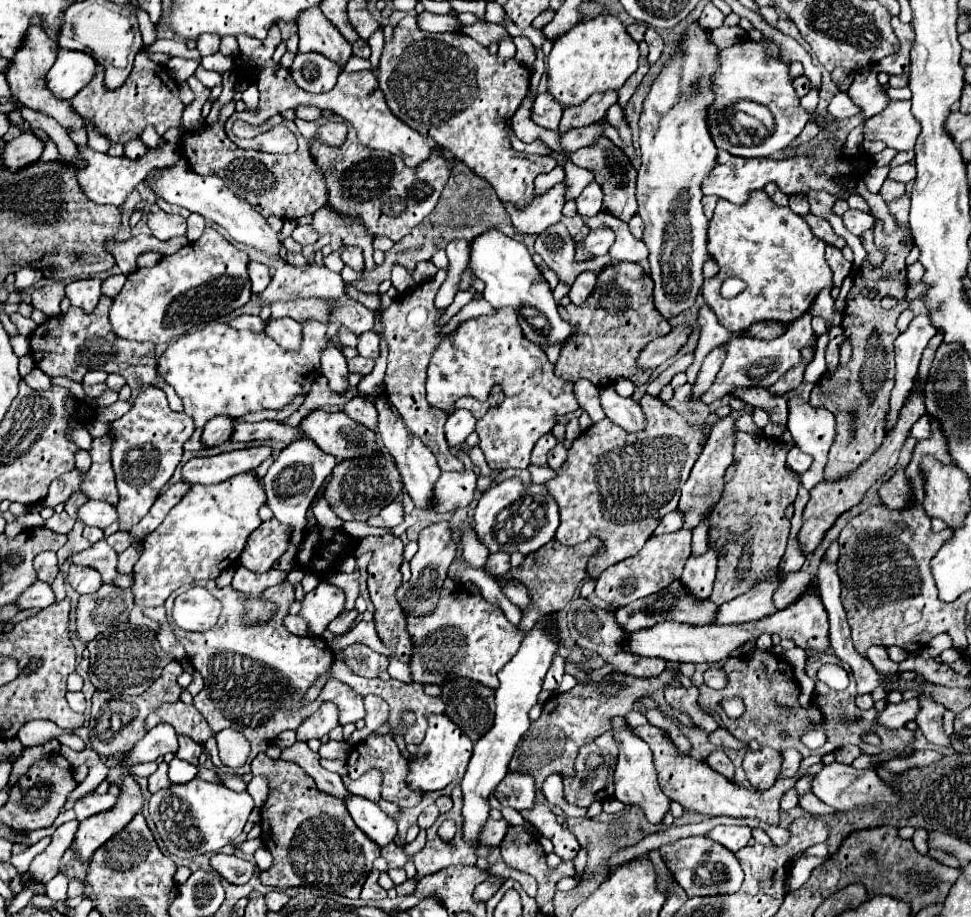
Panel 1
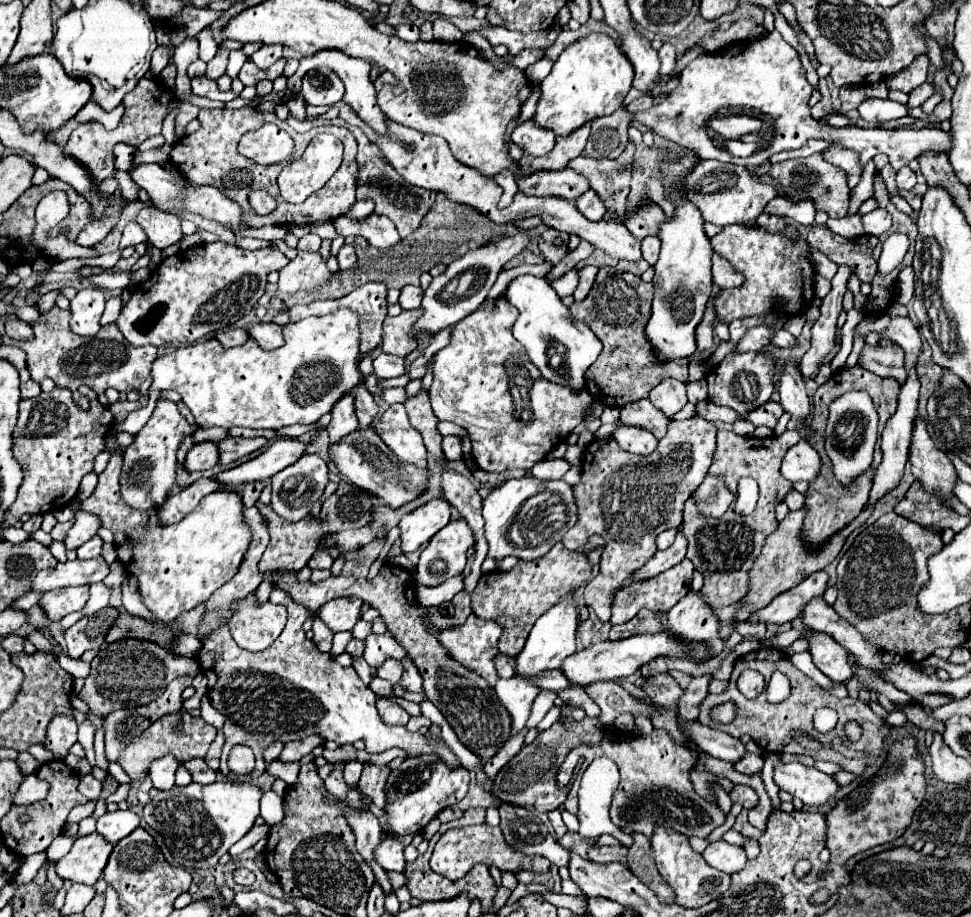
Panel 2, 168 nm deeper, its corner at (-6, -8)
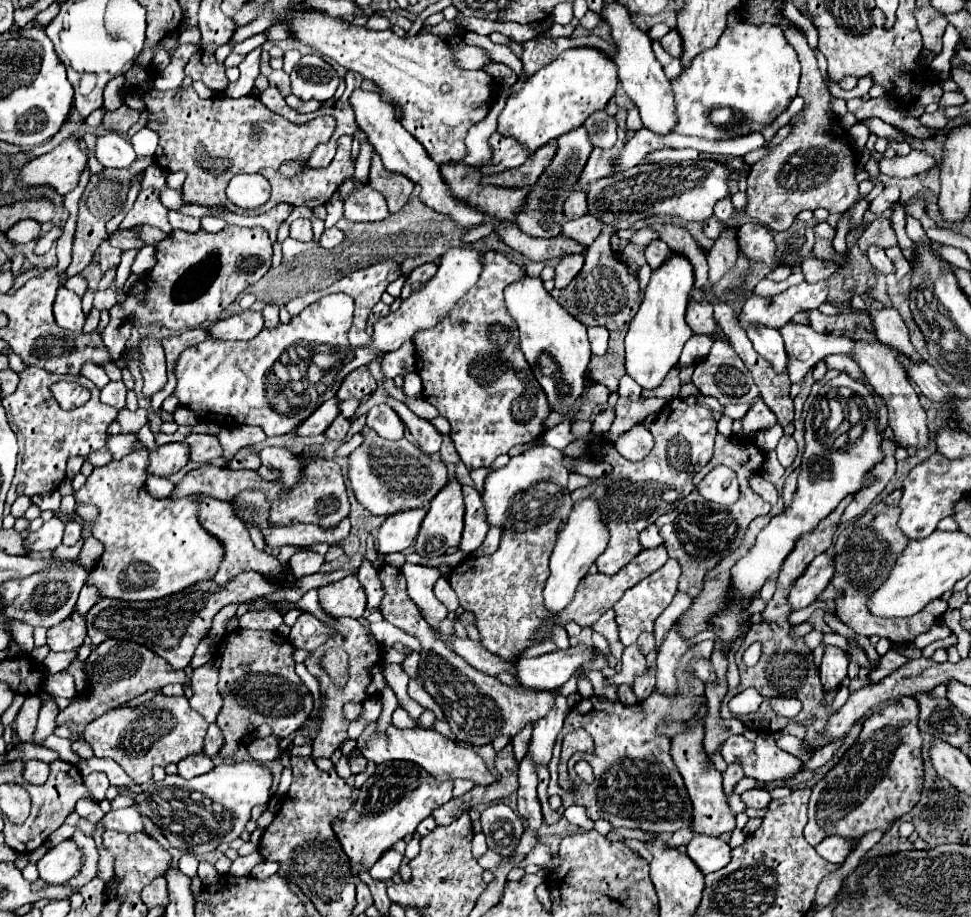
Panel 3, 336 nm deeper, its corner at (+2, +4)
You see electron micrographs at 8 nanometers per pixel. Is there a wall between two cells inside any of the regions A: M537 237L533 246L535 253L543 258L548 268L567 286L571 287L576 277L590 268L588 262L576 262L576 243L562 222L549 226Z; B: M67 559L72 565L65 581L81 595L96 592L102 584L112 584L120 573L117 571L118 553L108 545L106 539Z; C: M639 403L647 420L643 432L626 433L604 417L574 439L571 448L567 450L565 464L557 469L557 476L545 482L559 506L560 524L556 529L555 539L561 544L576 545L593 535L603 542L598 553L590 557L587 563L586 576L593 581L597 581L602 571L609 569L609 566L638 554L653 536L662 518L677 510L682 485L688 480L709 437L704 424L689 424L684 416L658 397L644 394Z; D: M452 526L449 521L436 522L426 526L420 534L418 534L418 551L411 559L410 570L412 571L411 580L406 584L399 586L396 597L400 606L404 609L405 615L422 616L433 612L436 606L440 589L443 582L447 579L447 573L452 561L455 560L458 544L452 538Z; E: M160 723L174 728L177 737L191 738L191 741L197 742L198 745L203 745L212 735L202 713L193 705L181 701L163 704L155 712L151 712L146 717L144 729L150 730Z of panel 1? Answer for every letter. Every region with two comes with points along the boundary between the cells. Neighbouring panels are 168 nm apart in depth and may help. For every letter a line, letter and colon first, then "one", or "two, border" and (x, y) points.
A: one
B: two, border (72, 565), (75, 564), (81, 568), (93, 568), (99, 574), (103, 583)
C: one
D: one
E: one

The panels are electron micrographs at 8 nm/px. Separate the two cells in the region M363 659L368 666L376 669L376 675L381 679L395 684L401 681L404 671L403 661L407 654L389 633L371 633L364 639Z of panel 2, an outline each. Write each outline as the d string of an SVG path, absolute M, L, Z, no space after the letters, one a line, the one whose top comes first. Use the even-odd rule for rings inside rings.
M371 633L364 639L363 659L368 662L368 666L378 668L387 658L405 661L407 654L389 633Z
M387 658L385 662L378 666L376 669L376 675L381 679L389 680L390 683L395 684L401 681L401 677L404 671L403 661L396 660L396 658Z

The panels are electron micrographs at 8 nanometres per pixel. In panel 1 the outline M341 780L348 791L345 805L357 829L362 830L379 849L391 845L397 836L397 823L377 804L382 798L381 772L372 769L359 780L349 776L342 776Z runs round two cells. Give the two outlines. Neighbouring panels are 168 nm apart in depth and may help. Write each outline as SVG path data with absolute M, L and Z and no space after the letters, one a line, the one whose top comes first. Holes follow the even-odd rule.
M378 770L365 772L359 780L349 776L342 776L341 780L348 794L360 795L377 803L382 798L383 775Z
M348 794L345 805L357 829L362 830L379 849L385 849L393 843L397 836L396 820L383 812L377 802Z

